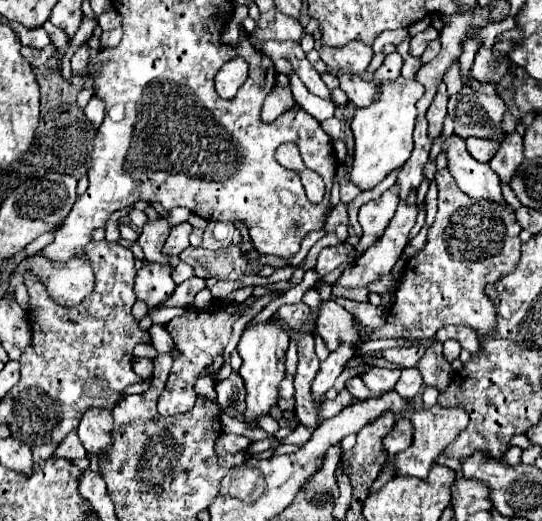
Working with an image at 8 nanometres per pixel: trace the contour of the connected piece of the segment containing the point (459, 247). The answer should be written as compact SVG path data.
M448 170L436 172L436 186L440 194L438 214L428 228L426 248L408 260L386 322L368 334L370 340L426 340L434 338L448 324L468 326L476 334L496 328L496 308L484 296L484 286L516 268L516 260L520 258L520 224L510 204L472 200L460 192Z

